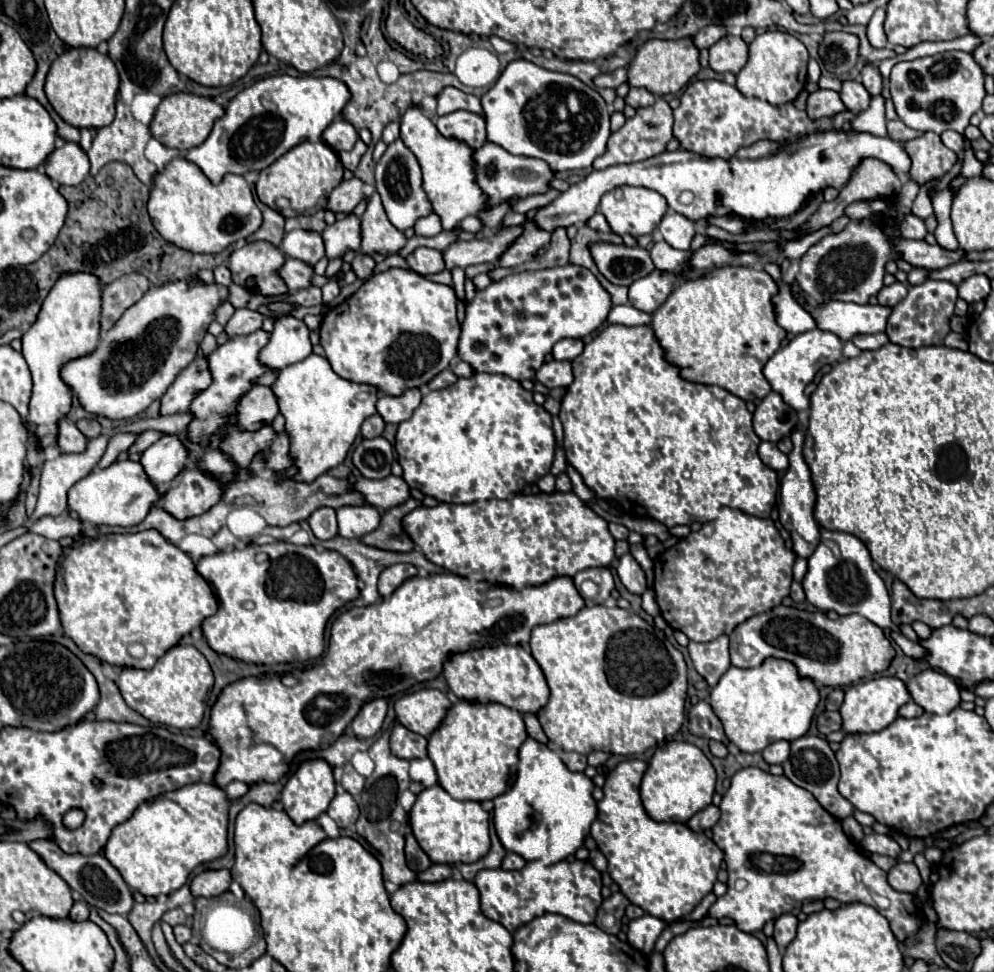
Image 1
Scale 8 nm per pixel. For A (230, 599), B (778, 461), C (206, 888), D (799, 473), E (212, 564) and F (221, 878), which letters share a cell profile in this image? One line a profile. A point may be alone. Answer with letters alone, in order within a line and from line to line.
A E
B
C F
D

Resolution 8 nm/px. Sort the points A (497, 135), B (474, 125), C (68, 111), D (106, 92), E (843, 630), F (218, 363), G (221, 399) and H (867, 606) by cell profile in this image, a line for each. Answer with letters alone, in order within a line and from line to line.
A
B
C D
E
F G
H

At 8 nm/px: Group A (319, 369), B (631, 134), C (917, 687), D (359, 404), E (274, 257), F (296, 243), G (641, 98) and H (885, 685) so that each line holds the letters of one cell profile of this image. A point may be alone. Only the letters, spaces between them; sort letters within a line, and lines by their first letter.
A D
B
C
E
F
G
H

